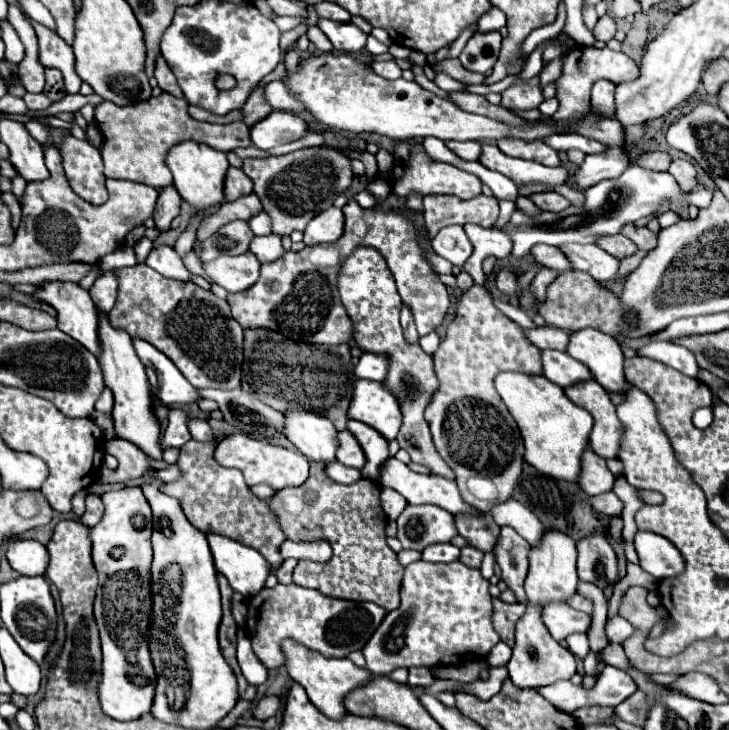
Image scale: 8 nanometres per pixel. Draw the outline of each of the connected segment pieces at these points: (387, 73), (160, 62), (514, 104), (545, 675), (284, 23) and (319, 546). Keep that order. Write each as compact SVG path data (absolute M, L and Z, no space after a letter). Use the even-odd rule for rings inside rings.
M390 60L390 62L374 62L372 68L374 68L374 72L376 72L378 76L382 76L382 78L386 78L386 80L396 80L396 78L400 78L400 74L402 74L402 70L396 66L394 60Z
M158 54L154 76L156 76L156 80L158 80L158 86L160 86L164 92L170 92L172 96L182 98L182 90L180 90L180 86L178 86L178 82L176 82L176 78L174 78L174 74L172 74L170 66L164 62L162 54Z
M538 76L530 80L514 80L514 84L506 88L501 96L501 105L504 108L518 108L518 110L532 110L544 102Z
M526 602L526 612L516 624L516 644L512 648L512 658L506 664L512 682L522 689L548 686L558 680L570 680L576 674L574 654L558 642L554 642L554 638L550 638L548 630L542 626L542 622L538 622L538 618L540 606Z
M285 16L285 17L276 17L274 19L274 22L278 26L281 33L283 33L300 25L302 22L302 19L300 16L296 16L296 17Z
M286 540L282 544L282 556L284 558L296 558L296 560L312 560L312 562L328 562L332 558L332 546L326 540L316 542L292 542Z

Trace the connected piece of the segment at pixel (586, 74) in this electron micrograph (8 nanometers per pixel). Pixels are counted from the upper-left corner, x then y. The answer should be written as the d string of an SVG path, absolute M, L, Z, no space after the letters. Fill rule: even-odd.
M574 48L568 54L564 54L564 72L562 76L556 80L558 84L558 100L560 100L560 108L554 114L556 120L566 120L570 116L578 116L578 114L586 114L586 110L590 108L590 88L596 80L606 78L614 84L626 82L628 78L636 78L638 76L638 66L632 58L628 58L624 52L614 52L614 50L596 50L596 48Z

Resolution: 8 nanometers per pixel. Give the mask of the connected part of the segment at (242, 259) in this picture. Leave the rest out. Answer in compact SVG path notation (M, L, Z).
M252 252L240 254L240 256L226 256L222 254L214 262L202 264L206 274L226 288L228 292L244 292L258 280L260 262Z

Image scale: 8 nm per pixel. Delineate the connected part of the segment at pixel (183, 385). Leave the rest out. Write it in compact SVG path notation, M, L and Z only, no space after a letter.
M134 338L132 346L134 346L138 358L142 360L142 364L152 366L156 370L156 374L158 374L156 396L160 398L160 402L164 406L190 404L190 402L198 400L198 390L194 386L190 386L190 382L186 382L186 378L182 378L180 370L170 362L170 358L166 358L150 342L140 340L140 338Z

